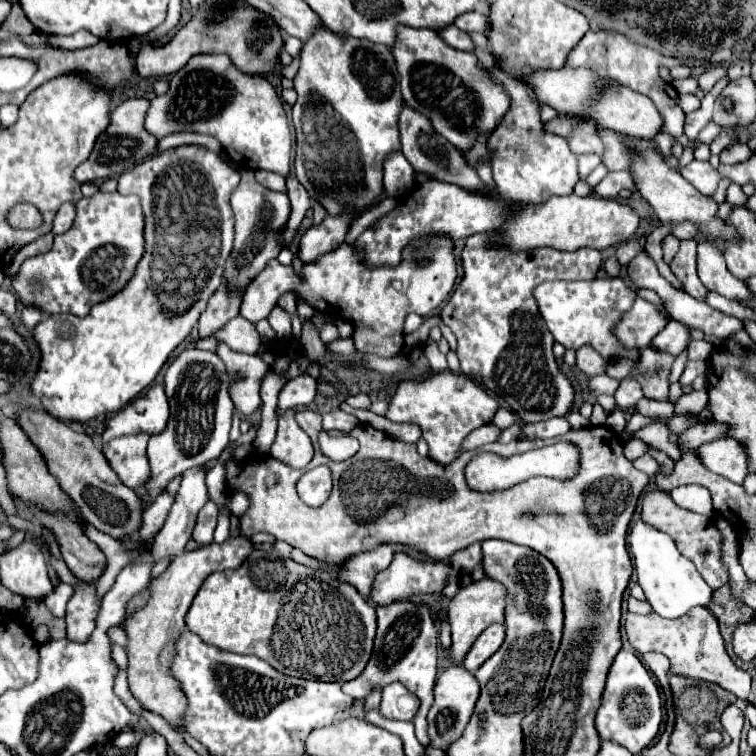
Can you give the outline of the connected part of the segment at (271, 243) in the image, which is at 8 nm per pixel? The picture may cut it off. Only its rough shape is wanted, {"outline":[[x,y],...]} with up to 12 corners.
{"outline":[[242,170],[224,284],[250,284],[280,254],[290,202]]}

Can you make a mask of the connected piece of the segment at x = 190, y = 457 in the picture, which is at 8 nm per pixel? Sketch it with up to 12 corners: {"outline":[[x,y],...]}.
{"outline":[[206,350],[164,374],[170,418],[148,442],[154,500],[228,444],[232,376]]}

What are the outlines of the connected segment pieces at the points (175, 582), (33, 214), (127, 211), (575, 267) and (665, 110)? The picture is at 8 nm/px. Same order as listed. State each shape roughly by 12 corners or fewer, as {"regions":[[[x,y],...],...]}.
{"regions":[[[246,538],[182,552],[126,620],[130,692],[184,732],[170,666],[184,616],[212,572],[252,552]],[[34,206],[12,208],[14,228],[36,228],[42,216]],[[138,196],[76,204],[12,286],[48,314],[86,316],[144,252]],[[462,250],[442,308],[462,374],[522,426],[566,416],[574,384],[534,284],[594,280],[594,250]],[[588,30],[568,66],[646,94],[682,136],[676,90],[658,74],[680,60],[618,32]]]}

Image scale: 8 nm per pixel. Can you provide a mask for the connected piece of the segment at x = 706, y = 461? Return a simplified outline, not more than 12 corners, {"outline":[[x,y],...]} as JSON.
{"outline":[[720,438],[698,446],[698,460],[734,484],[746,478],[740,444]]}

